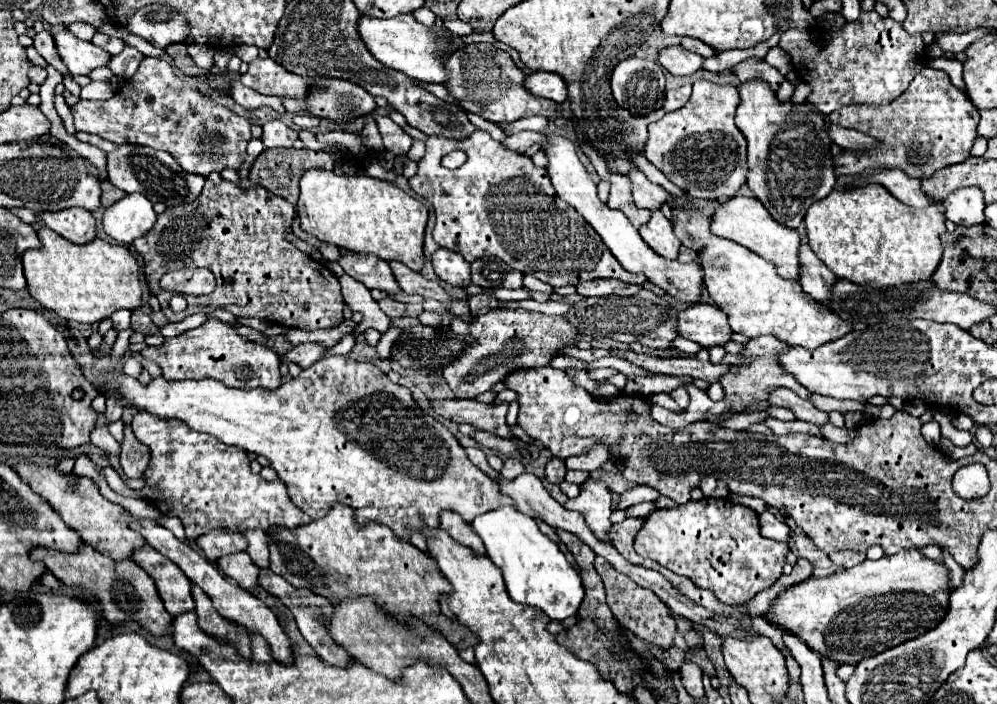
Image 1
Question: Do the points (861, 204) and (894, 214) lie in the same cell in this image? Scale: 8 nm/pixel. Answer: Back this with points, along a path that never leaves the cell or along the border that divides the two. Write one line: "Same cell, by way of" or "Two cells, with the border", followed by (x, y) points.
Same cell, by way of (879, 208)

